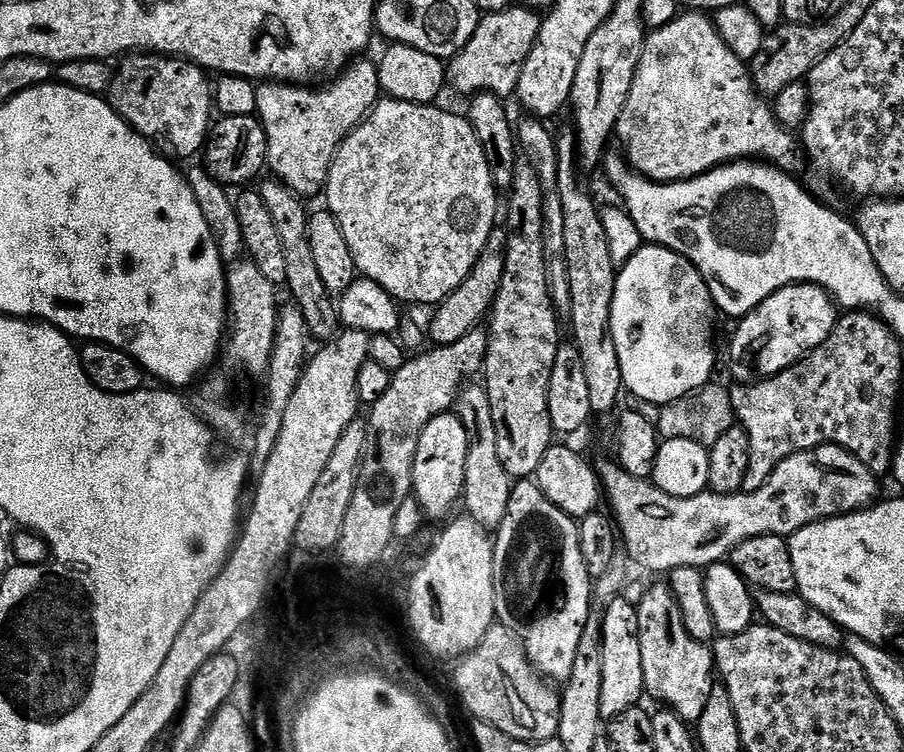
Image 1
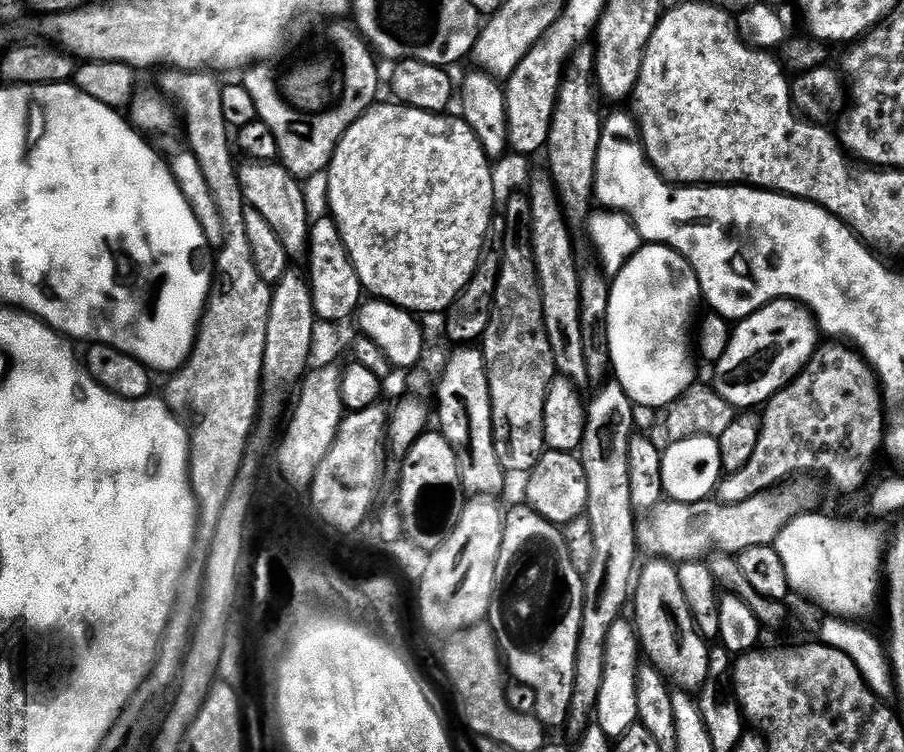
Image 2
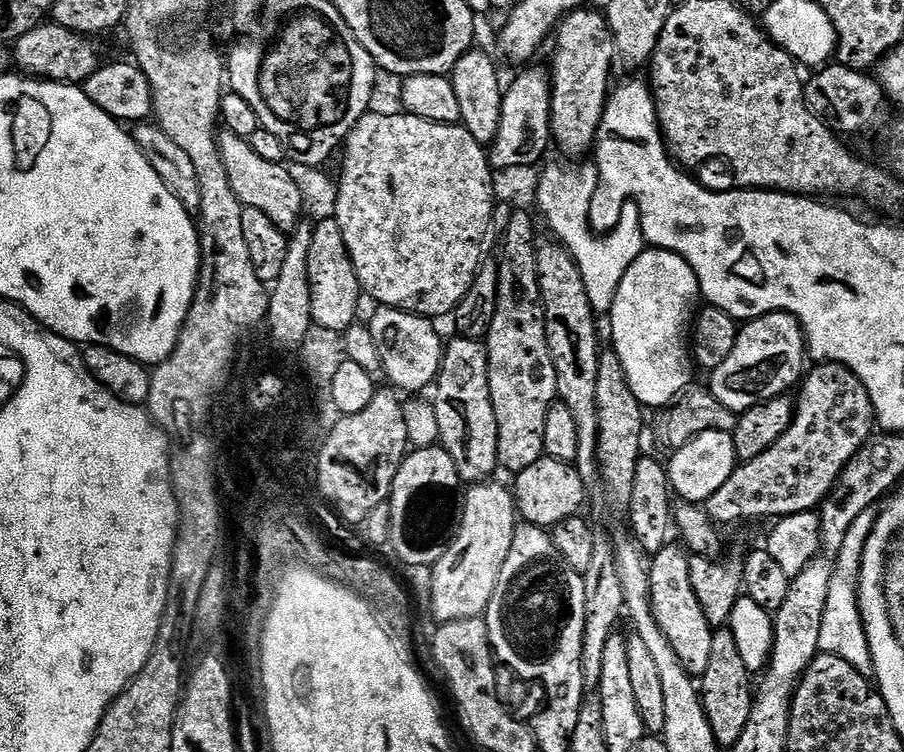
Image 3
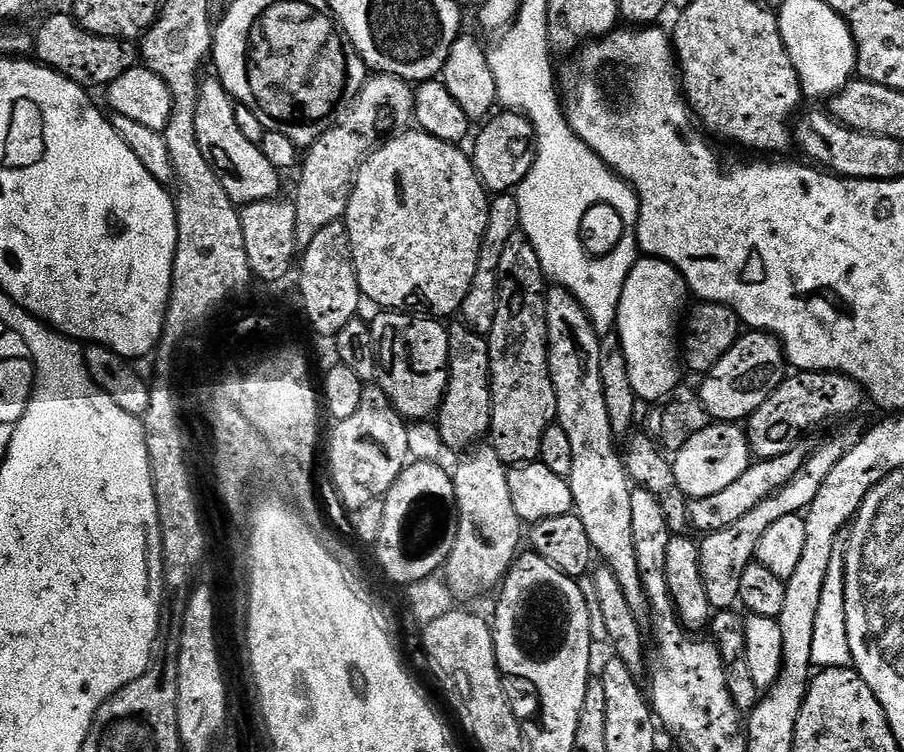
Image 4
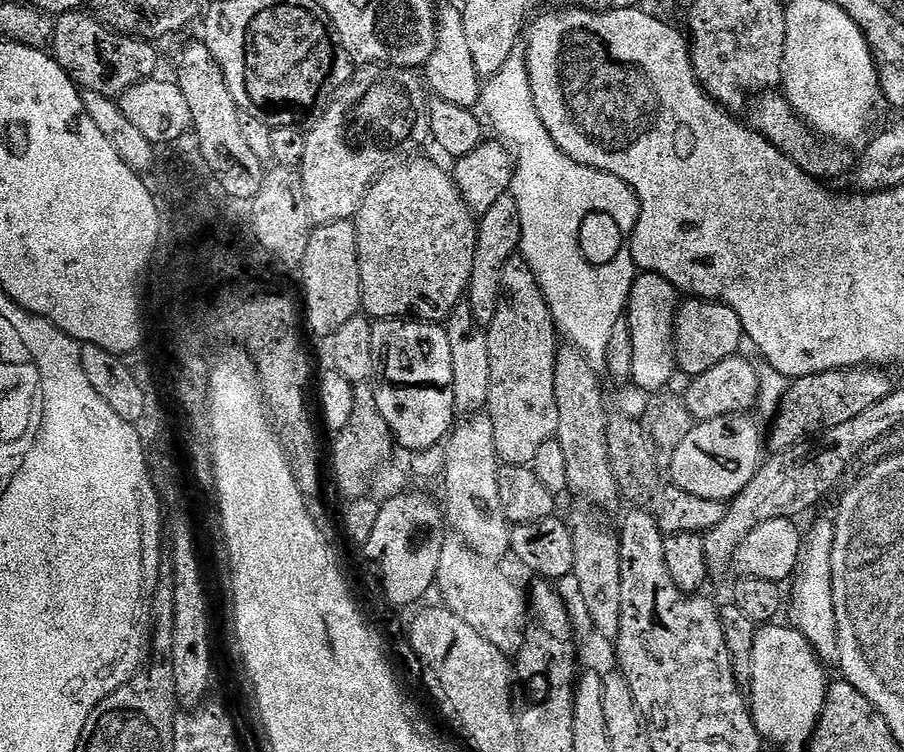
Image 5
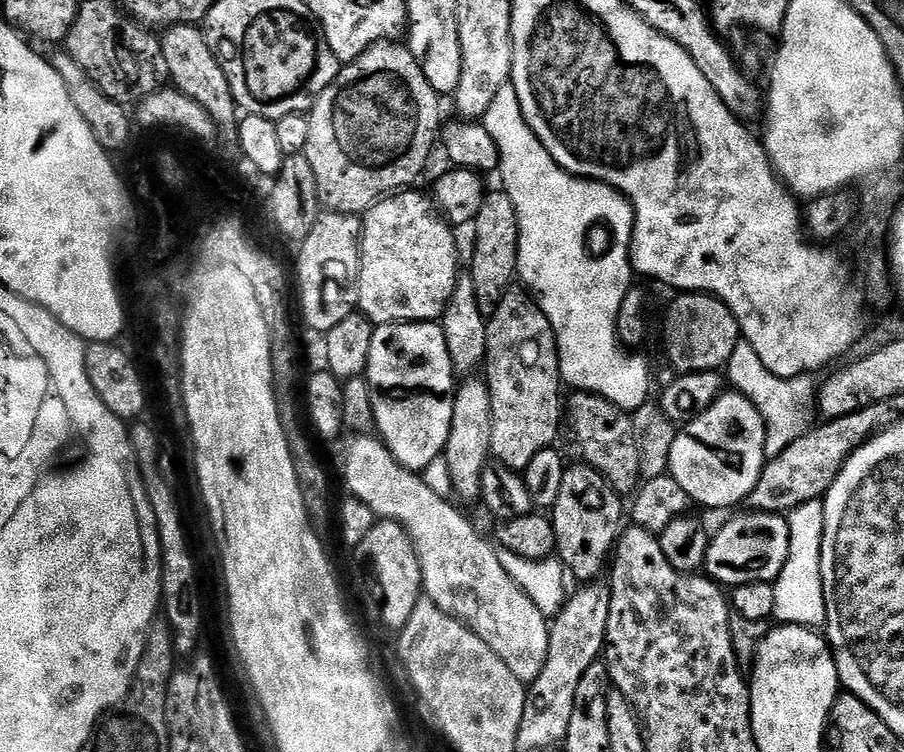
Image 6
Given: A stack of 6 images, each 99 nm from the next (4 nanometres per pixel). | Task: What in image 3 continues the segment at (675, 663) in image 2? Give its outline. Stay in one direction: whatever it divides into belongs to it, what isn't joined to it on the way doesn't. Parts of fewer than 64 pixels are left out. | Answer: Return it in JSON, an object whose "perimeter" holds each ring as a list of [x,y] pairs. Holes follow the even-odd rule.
{"perimeter":[[[669,542],[662,550],[654,553],[647,569],[650,578],[652,613],[658,626],[662,626],[662,634],[666,634],[670,646],[674,646],[674,654],[678,654],[678,662],[682,662],[689,676],[700,678],[709,665],[714,629],[706,614],[702,614],[698,594],[694,594],[694,585],[690,582],[688,557],[689,553],[679,543]]]}

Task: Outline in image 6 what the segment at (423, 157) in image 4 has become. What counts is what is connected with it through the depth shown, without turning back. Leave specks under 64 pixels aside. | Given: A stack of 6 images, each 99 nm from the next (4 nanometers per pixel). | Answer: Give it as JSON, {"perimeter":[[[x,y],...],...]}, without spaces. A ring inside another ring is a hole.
{"perimeter":[[[401,190],[393,195],[385,196],[373,208],[362,216],[362,231],[360,234],[360,282],[356,285],[358,308],[363,315],[372,321],[373,325],[395,324],[397,322],[436,322],[443,317],[446,306],[452,297],[456,285],[458,269],[456,269],[456,236],[453,225],[449,224],[434,207],[433,201],[417,190]]]}

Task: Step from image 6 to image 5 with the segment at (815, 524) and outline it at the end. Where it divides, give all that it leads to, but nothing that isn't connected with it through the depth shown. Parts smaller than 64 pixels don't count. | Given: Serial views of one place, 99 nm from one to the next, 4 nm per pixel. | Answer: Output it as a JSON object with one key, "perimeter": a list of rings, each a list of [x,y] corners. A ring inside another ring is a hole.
{"perimeter":[[[831,519],[820,520],[813,526],[809,532],[806,532],[806,543],[802,548],[802,567],[799,569],[798,577],[800,581],[796,584],[796,593],[790,596],[790,612],[792,608],[792,616],[795,627],[808,639],[808,645],[816,651],[821,661],[835,661],[840,655],[838,650],[838,626],[834,618],[834,590],[832,589],[832,571],[830,570],[830,562],[832,561],[832,543],[834,542],[834,524]]]}

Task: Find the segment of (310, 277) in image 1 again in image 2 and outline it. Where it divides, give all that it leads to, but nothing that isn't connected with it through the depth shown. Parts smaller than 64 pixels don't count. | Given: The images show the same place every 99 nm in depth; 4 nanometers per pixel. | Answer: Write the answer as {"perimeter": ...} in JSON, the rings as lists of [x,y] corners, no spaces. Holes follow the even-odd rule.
{"perimeter":[[[248,162],[239,169],[240,189],[244,195],[247,207],[258,210],[266,222],[278,234],[278,242],[286,250],[289,261],[307,261],[308,235],[312,229],[310,215],[308,216],[308,200],[304,197],[304,188],[299,179],[290,175],[283,164],[279,162]]]}

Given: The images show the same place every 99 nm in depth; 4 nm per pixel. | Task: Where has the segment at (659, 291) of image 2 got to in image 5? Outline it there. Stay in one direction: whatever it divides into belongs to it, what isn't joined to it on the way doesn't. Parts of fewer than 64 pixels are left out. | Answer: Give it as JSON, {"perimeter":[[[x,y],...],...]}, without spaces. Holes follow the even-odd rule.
{"perimeter":[[[640,272],[632,282],[628,295],[626,319],[634,338],[634,374],[631,383],[642,392],[659,394],[669,387],[676,376],[676,350],[673,332],[678,311],[678,289],[657,272]]]}

